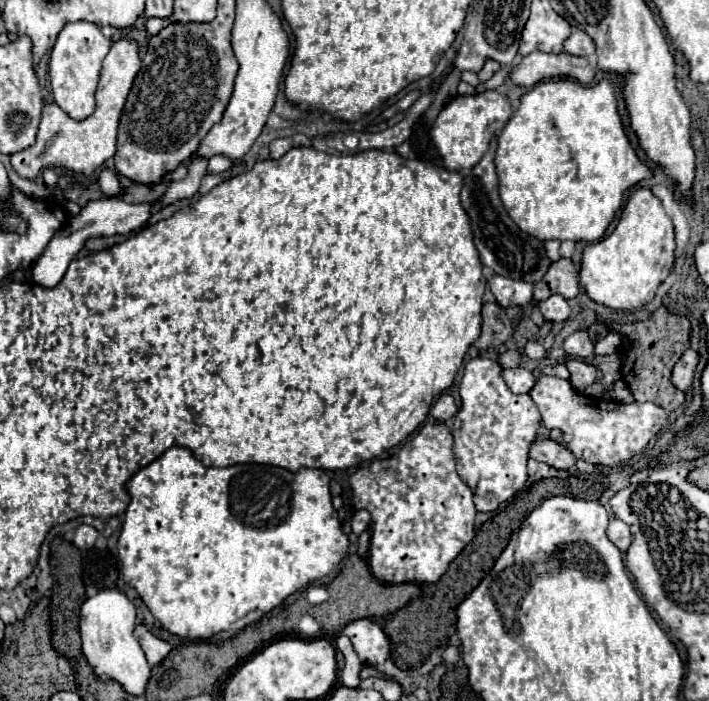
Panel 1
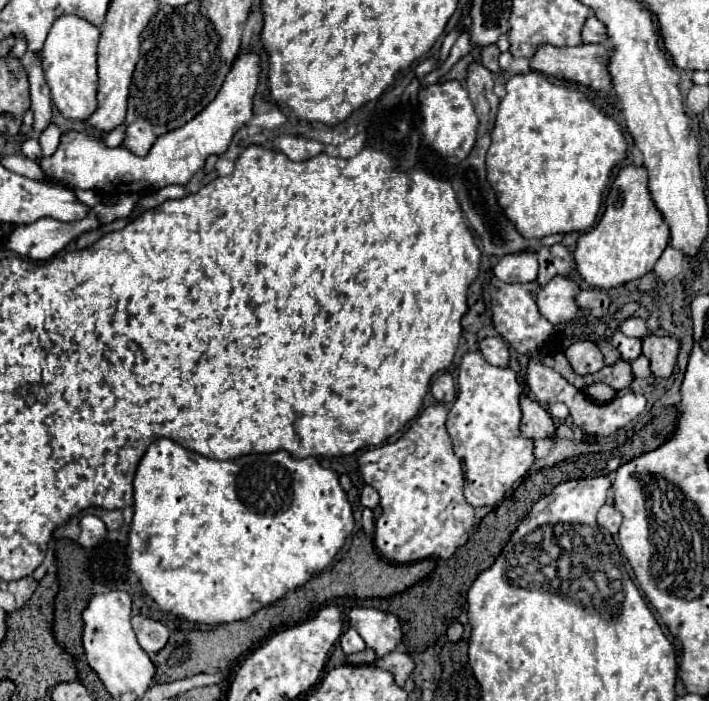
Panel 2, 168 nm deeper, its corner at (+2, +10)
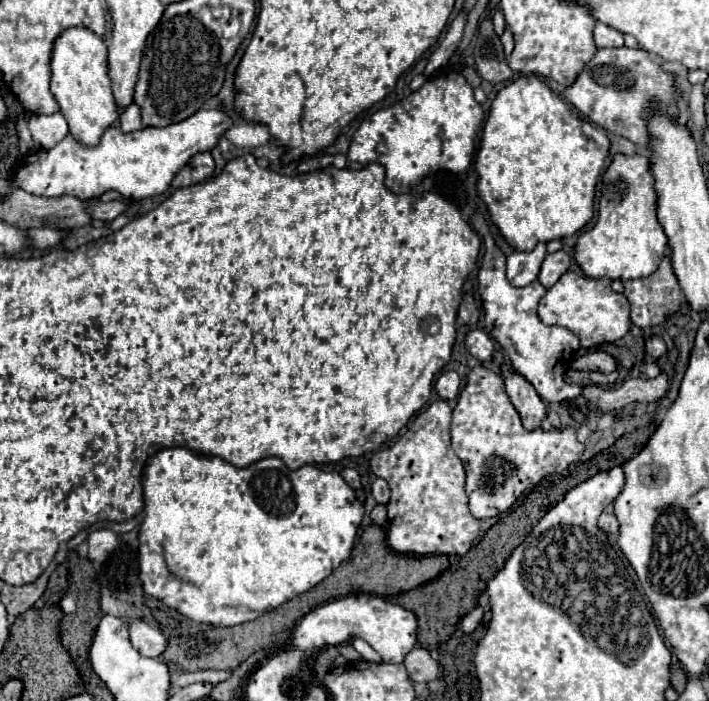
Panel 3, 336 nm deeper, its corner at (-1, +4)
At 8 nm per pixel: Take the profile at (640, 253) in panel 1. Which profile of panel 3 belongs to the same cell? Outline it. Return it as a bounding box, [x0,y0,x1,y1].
[575,153,667,279]

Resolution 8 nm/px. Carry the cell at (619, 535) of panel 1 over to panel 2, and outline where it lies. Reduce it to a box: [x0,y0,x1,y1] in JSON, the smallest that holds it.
[598,503,622,535]

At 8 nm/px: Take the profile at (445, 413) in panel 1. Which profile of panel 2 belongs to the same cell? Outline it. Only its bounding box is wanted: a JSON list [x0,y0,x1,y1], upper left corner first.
[432,375,456,403]

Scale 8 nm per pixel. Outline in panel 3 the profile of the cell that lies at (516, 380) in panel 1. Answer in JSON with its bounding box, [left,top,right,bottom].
[465,329,495,361]

